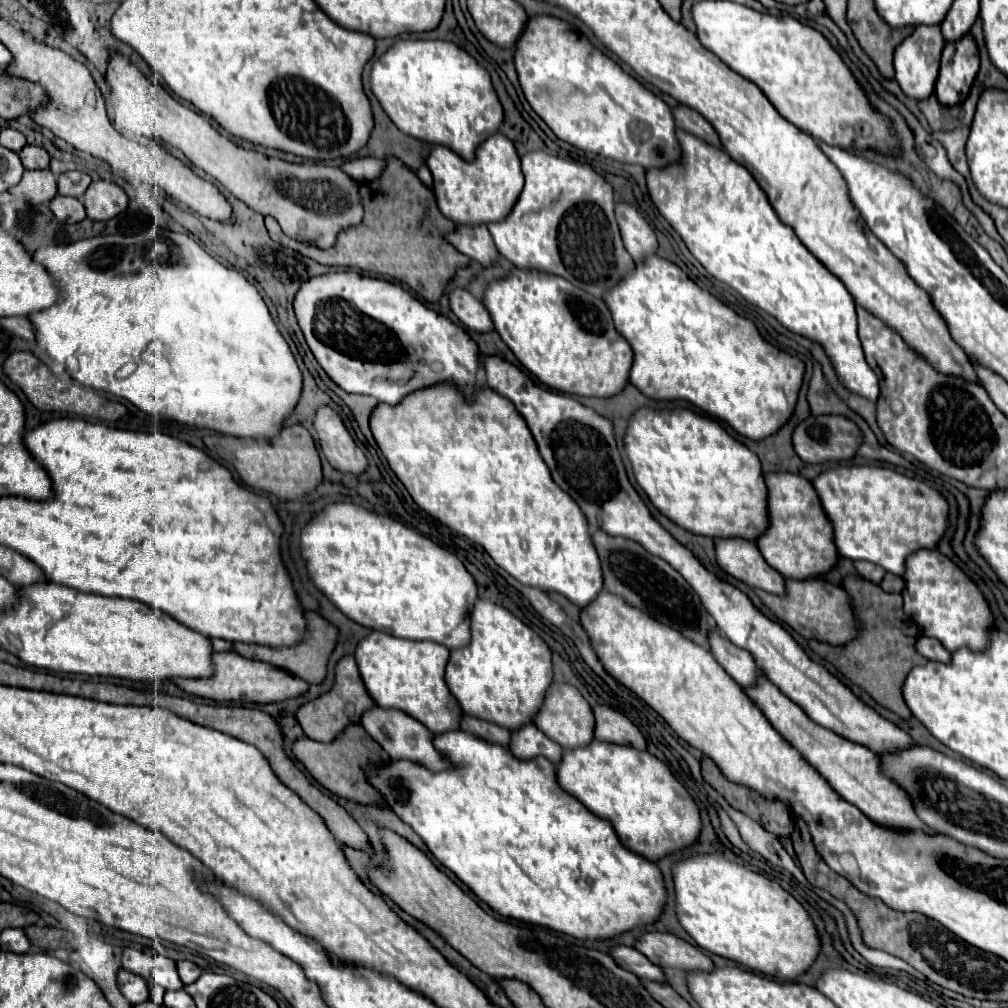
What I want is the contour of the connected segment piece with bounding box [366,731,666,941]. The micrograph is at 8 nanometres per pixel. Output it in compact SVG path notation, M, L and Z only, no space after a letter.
M464 731L436 735L434 745L452 759L452 769L432 773L412 761L394 761L386 767L370 767L368 781L384 795L388 807L424 839L432 855L492 911L590 941L610 939L660 919L666 887L658 865L626 849L606 819L592 815L568 795L556 783L552 761L546 757L518 761L504 747Z

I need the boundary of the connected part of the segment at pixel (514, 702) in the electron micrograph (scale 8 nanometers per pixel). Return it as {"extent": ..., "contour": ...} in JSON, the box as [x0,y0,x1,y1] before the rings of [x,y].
{"extent":[446,599,554,731],"contour":[[[478,599],[472,609],[472,643],[470,647],[454,649],[446,667],[446,683],[452,695],[458,699],[462,711],[466,715],[480,715],[490,723],[500,723],[500,727],[508,727],[510,731],[518,731],[520,727],[534,721],[544,703],[544,695],[552,685],[552,679],[554,671],[550,647],[504,607],[494,605],[486,599]]]}

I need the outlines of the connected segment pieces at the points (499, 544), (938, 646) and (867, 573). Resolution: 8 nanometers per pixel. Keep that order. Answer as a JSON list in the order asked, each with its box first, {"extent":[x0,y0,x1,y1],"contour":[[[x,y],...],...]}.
[{"extent":[370,383,602,607],"contour":[[[438,383],[436,387],[428,387],[428,391],[412,391],[412,395],[406,395],[400,403],[396,405],[388,405],[388,403],[378,403],[372,413],[370,413],[370,431],[378,443],[378,447],[382,449],[384,457],[388,459],[392,471],[396,473],[396,477],[404,483],[404,487],[408,489],[408,493],[412,495],[412,499],[416,501],[416,505],[420,509],[424,509],[428,515],[432,515],[434,519],[442,521],[446,527],[450,527],[452,531],[462,533],[464,537],[472,539],[474,543],[480,543],[490,557],[502,567],[506,569],[514,579],[518,579],[522,585],[530,585],[530,587],[538,587],[542,591],[558,591],[562,595],[566,595],[572,603],[576,603],[578,607],[586,607],[600,591],[602,591],[602,571],[600,571],[600,561],[598,555],[594,551],[594,543],[590,539],[590,531],[588,531],[588,521],[584,517],[584,513],[580,511],[580,507],[576,507],[576,501],[564,493],[554,479],[550,477],[550,471],[546,467],[546,463],[542,461],[538,447],[532,439],[532,433],[528,431],[522,415],[516,411],[516,407],[504,399],[500,393],[492,391],[490,387],[480,387],[472,399],[466,399],[464,395],[460,395],[460,391],[456,391],[456,387],[452,387],[452,383]]]},{"extent":[916,637,952,663],"contour":[[[920,637],[916,645],[918,645],[918,651],[930,661],[942,661],[942,663],[950,661],[952,653],[934,637]]]},{"extent":[856,561,886,583],"contour":[[[856,561],[856,571],[858,571],[864,579],[868,579],[868,581],[872,581],[872,583],[880,583],[882,577],[886,575],[886,571],[884,571],[882,567],[872,565],[872,563],[868,563],[868,561]]]}]

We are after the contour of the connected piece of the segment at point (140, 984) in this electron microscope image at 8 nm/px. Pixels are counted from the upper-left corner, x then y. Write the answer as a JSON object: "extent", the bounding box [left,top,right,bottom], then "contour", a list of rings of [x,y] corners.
{"extent":[118,971,150,1005],"contour":[[[120,971],[118,973],[118,987],[122,991],[122,995],[132,1003],[132,1005],[138,1005],[138,1003],[144,1003],[148,997],[150,997],[150,987],[148,987],[148,981],[140,975],[134,975],[130,971]]]}

